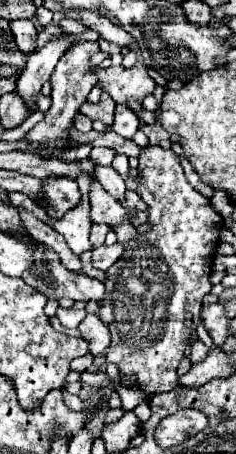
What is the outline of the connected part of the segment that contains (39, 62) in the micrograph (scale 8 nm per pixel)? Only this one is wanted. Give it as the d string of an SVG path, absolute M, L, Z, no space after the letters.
M85 30L83 34L61 34L59 38L51 38L37 52L29 54L27 66L17 78L17 86L19 86L17 92L23 96L25 104L31 110L37 108L31 96L37 94L41 90L41 86L51 78L61 54L65 54L75 42L85 42L85 40L99 40L99 34L95 30Z

